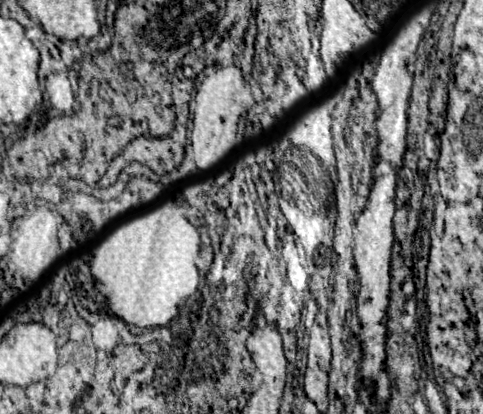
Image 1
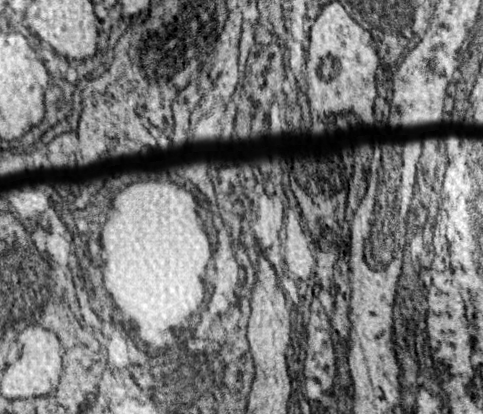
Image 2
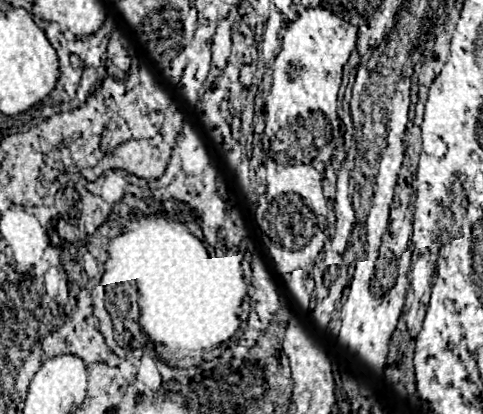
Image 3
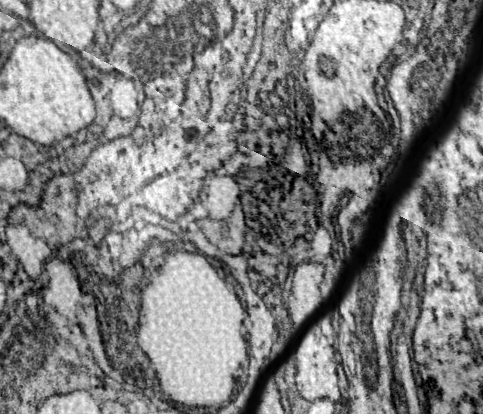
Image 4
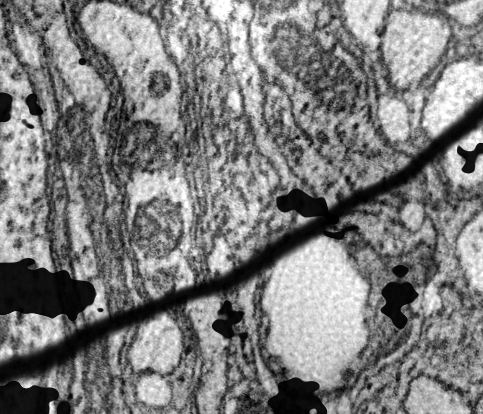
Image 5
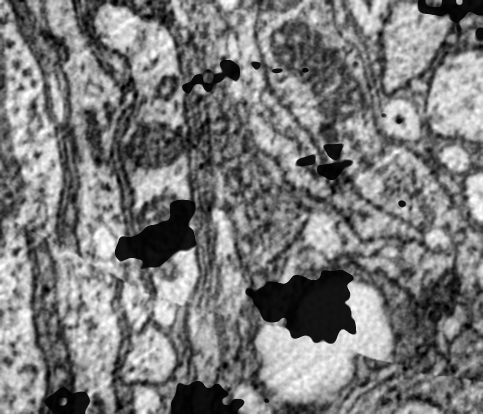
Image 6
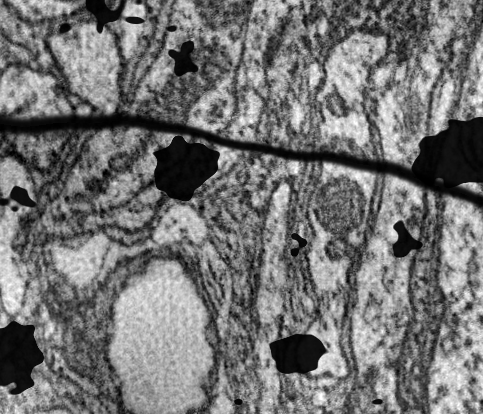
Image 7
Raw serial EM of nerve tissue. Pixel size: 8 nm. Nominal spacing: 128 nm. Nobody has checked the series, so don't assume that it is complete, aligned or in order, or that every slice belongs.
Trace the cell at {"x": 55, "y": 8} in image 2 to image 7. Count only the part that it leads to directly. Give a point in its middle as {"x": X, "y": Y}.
{"x": 89, "y": 54}

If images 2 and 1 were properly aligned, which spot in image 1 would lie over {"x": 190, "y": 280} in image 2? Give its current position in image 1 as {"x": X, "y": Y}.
{"x": 181, "y": 292}

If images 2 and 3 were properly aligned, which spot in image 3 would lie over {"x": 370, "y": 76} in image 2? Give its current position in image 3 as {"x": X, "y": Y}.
{"x": 337, "y": 68}

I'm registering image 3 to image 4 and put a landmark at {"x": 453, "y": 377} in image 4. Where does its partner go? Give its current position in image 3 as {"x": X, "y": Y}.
{"x": 449, "y": 401}

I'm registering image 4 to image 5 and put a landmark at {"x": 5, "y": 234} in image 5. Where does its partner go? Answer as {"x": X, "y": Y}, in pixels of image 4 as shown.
{"x": 438, "y": 200}

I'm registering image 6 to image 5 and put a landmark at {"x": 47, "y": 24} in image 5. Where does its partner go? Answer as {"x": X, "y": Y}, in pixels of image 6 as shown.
{"x": 61, "y": 23}

